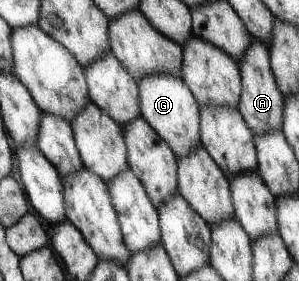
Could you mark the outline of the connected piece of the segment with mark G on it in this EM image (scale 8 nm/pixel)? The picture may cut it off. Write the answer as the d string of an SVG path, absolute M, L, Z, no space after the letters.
M152 74L137 82L140 90L141 115L168 143L178 158L189 156L201 143L201 105L182 78Z

